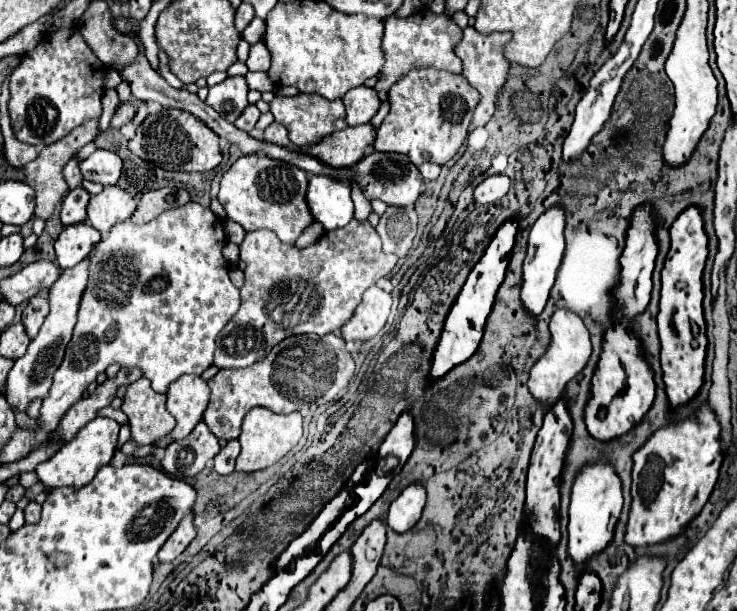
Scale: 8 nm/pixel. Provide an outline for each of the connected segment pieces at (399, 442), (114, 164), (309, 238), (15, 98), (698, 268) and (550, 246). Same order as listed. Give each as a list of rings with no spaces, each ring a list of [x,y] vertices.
[[[402,414],[396,422],[396,426],[390,430],[390,434],[384,438],[384,442],[378,448],[376,458],[396,456],[400,464],[404,464],[414,448],[414,422],[410,414]]]
[[[94,150],[88,158],[80,160],[80,172],[84,180],[98,182],[98,184],[116,184],[122,172],[122,160],[118,154],[110,150]]]
[[[314,222],[312,226],[308,226],[306,230],[304,230],[304,234],[296,240],[296,246],[298,248],[306,248],[306,246],[310,246],[310,244],[316,244],[318,240],[320,240],[320,236],[324,236],[324,228],[322,228],[322,224],[320,222]]]
[[[80,28],[74,30],[54,30],[52,34],[46,34],[44,40],[22,56],[20,66],[10,76],[10,118],[12,118],[12,130],[18,140],[32,144],[32,146],[46,146],[50,142],[56,142],[70,134],[74,128],[84,124],[86,120],[100,118],[102,114],[102,96],[104,96],[104,74],[106,66],[98,60],[98,56],[90,50],[86,44]]]
[[[686,208],[670,228],[670,252],[662,270],[662,298],[658,312],[658,334],[662,342],[660,362],[664,372],[664,384],[670,408],[680,408],[694,400],[704,384],[706,362],[706,320],[704,320],[704,284],[702,272],[708,260],[708,234],[704,232],[702,208]]]
[[[556,204],[548,208],[532,226],[530,230],[530,240],[528,240],[528,254],[524,260],[524,282],[522,282],[522,302],[526,304],[526,310],[530,314],[540,314],[546,306],[550,288],[554,286],[556,272],[562,264],[564,256],[564,226],[566,226],[566,208],[562,204]]]

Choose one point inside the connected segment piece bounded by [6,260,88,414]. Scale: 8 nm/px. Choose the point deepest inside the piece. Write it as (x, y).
(31, 376)

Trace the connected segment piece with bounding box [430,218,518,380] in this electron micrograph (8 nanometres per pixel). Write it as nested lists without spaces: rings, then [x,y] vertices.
[[[508,218],[496,230],[492,242],[488,244],[488,248],[484,252],[484,256],[480,258],[480,262],[472,268],[466,284],[462,286],[462,290],[460,290],[460,294],[454,302],[454,306],[450,308],[450,316],[446,318],[446,330],[442,332],[442,340],[438,342],[438,352],[434,352],[434,364],[432,364],[432,370],[430,370],[432,380],[444,376],[448,370],[466,362],[476,352],[476,348],[482,340],[482,334],[484,334],[486,320],[488,320],[492,306],[494,306],[496,292],[498,292],[498,288],[504,280],[516,234],[518,234],[518,218]]]

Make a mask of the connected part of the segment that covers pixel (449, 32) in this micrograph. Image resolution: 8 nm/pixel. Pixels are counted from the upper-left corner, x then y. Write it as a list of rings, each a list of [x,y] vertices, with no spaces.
[[[422,6],[416,14],[408,18],[400,18],[400,16],[386,18],[384,26],[386,26],[384,40],[382,40],[384,66],[380,70],[380,80],[374,86],[378,92],[388,92],[408,72],[420,68],[434,66],[436,70],[448,70],[454,74],[462,72],[462,60],[454,52],[454,48],[462,40],[462,28],[450,16],[434,14],[428,6]]]

